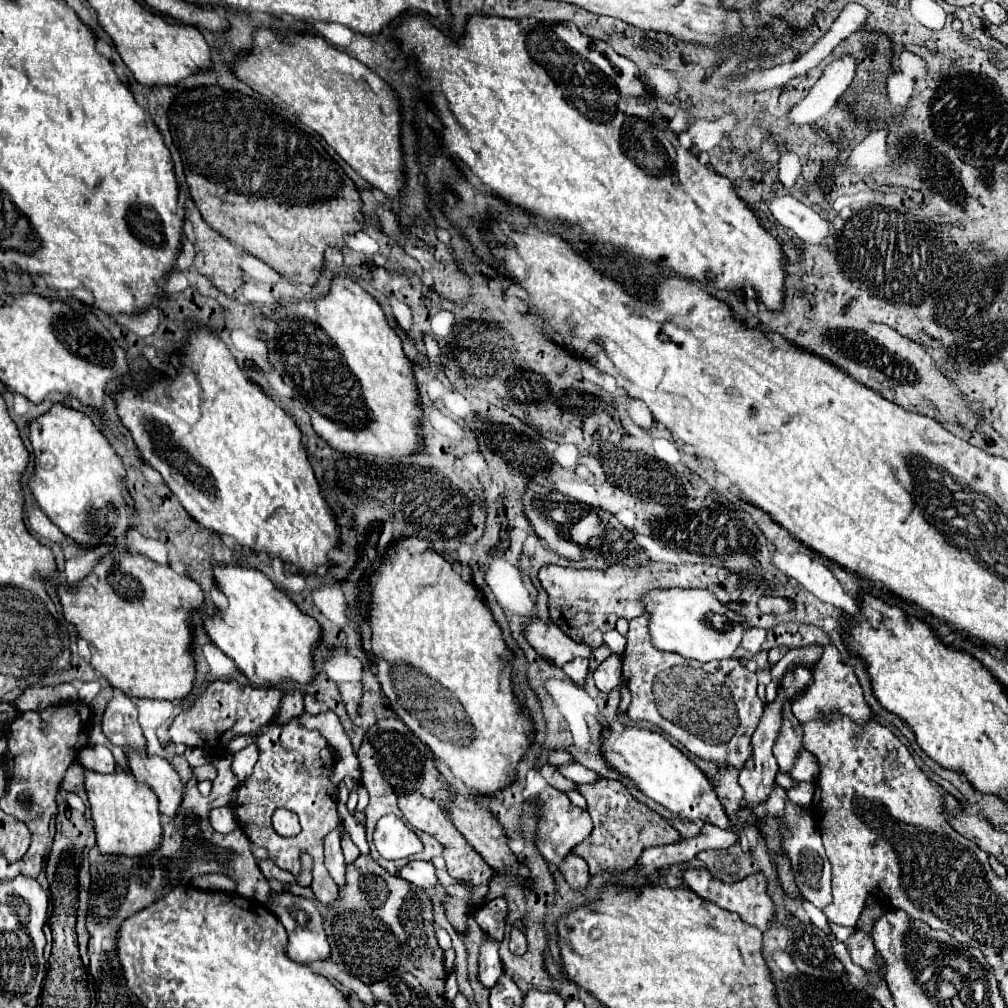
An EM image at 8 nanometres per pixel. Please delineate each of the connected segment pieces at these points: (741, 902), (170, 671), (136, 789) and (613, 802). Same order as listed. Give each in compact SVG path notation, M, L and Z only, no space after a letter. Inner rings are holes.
M686 868L683 872L682 879L687 887L693 890L703 899L708 899L710 903L716 903L718 907L730 911L730 913L738 913L742 921L756 925L760 931L768 929L770 919L774 917L774 907L772 907L772 899L766 891L766 879L762 873L750 875L748 879L736 881L734 883L724 883L714 878L706 869L703 868Z
M114 551L114 553L106 553L106 555L100 555L98 561L94 563L94 569L88 577L84 577L78 587L74 589L68 589L64 585L58 585L56 587L58 591L58 599L62 603L62 613L64 613L64 619L68 623L72 623L78 631L78 637L80 639L86 639L88 641L88 647L90 647L90 653L92 653L92 667L96 671L102 673L102 677L116 689L120 689L124 695L128 697L142 697L142 699L166 699L166 701L176 701L176 699L182 699L186 697L192 687L194 687L194 659L192 659L192 651L190 651L190 645L192 645L192 629L190 625L184 621L184 619L190 619L190 607L192 605L202 605L202 599L204 599L204 593L200 589L198 583L194 583L192 579L188 579L186 575L180 575L176 573L170 565L160 565L140 553L132 553L132 551Z
M116 767L116 771L108 775L86 771L84 787L92 809L96 845L104 855L140 857L160 845L162 827L158 799L150 791L150 787L146 787L146 783L138 783L134 775L130 775L130 771Z
M598 779L596 783L588 783L588 785L576 785L576 791L580 795L584 795L586 803L588 803L588 813L594 821L594 829L590 833L588 839L584 839L582 843L578 843L578 847L574 847L574 853L578 857L582 857L586 863L588 863L588 869L590 873L600 873L604 869L608 871L626 871L630 867L636 865L640 853L646 849L646 847L652 847L652 845L668 845L668 843L676 843L680 841L680 833L664 819L660 817L658 813L654 813L652 809L648 809L646 805L638 803L630 793L628 789L620 783L620 781L610 781L610 779Z

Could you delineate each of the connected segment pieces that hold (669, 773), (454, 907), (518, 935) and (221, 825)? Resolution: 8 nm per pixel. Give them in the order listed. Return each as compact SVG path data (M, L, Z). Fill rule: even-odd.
M624 725L620 731L614 727L606 727L602 729L600 753L610 769L630 779L646 797L664 805L674 815L688 821L704 821L726 829L728 815L720 805L708 777L660 733L628 725Z
M448 897L444 901L444 909L446 909L446 917L450 921L450 925L458 931L458 933L466 933L466 919L468 919L468 907L466 901L458 899L458 897Z
M517 921L513 923L513 929L511 931L511 939L509 943L509 949L515 955L523 955L527 951L527 940L524 931L520 931L520 924L522 921Z
M218 807L210 811L210 823L218 833L228 833L226 827L228 823L236 823L236 815L230 807Z

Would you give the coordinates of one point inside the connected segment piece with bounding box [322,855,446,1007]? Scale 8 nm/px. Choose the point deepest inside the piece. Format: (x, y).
(378, 924)

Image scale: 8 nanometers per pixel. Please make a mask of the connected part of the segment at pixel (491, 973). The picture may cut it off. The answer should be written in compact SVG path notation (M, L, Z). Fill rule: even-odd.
M484 937L480 945L480 957L478 957L478 981L482 987L492 989L502 975L502 961L498 957L498 941L492 937Z

